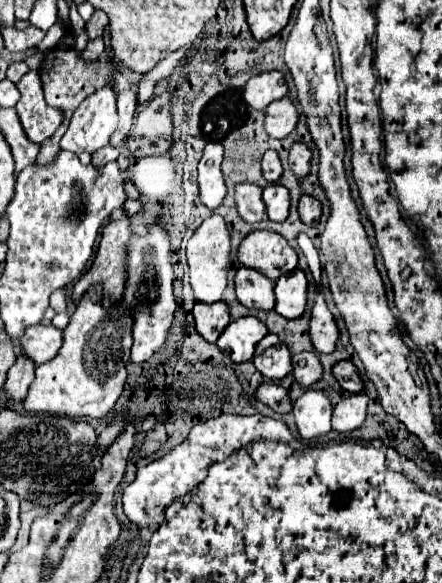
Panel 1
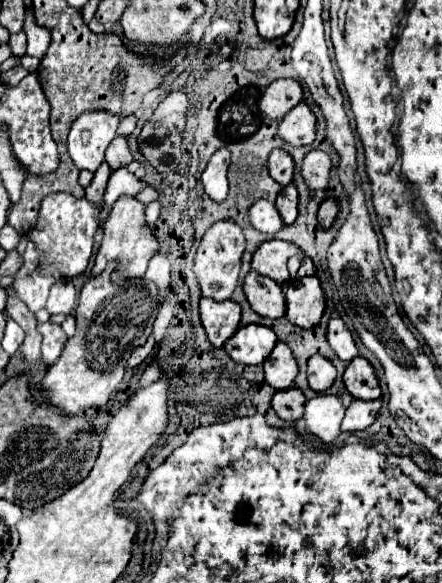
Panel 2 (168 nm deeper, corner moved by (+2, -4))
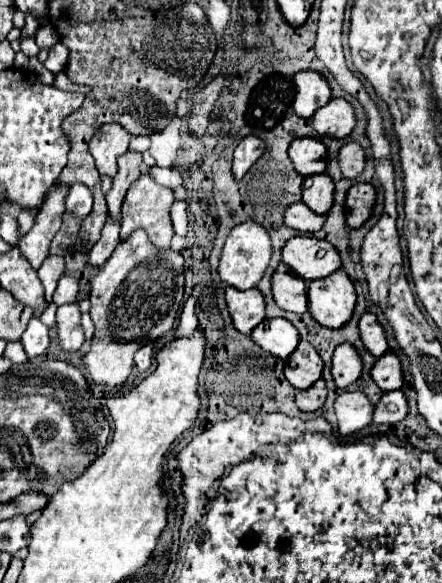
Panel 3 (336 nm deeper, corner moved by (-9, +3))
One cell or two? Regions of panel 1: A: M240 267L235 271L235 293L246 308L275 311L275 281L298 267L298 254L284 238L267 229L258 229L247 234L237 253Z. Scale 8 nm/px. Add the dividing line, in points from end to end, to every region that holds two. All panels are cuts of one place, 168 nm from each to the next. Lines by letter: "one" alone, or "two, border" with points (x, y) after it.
A: two, border (240, 266), (252, 267), (274, 281)

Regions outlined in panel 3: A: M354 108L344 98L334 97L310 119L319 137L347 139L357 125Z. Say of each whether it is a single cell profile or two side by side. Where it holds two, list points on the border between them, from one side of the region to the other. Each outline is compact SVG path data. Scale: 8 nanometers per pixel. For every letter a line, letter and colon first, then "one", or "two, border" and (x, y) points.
A: one

